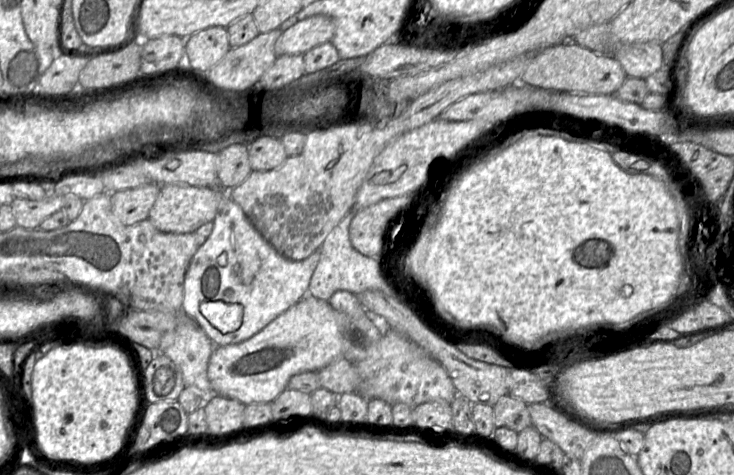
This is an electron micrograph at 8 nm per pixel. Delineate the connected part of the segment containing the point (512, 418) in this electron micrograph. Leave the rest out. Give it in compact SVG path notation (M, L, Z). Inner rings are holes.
M510 395L502 396L493 406L494 424L497 427L506 427L520 433L532 426L529 405Z

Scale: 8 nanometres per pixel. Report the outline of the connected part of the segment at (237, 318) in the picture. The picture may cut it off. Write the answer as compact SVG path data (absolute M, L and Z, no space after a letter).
M222 187L219 188L224 192L224 197L220 205L215 219L213 220L213 230L207 240L198 248L194 256L192 257L189 266L187 268L184 284L183 284L183 301L182 301L182 313L187 317L194 320L194 322L203 330L203 332L209 337L209 339L215 344L215 346L227 346L231 344L238 344L248 340L255 334L264 329L268 324L275 320L278 316L297 304L302 298L308 294L308 288L311 277L317 267L319 258L321 256L321 246L307 259L303 261L292 261L285 258L280 254L254 227L251 221L247 218L241 207L232 201L227 191Z

